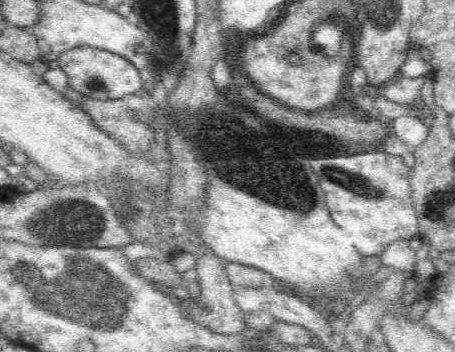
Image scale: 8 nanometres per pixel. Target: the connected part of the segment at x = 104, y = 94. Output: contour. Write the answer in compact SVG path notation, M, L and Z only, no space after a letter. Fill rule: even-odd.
M71 48L59 56L59 64L69 78L69 90L73 94L81 92L95 100L125 100L127 94L135 94L141 86L147 88L147 84L141 82L137 68L127 58L101 48Z

